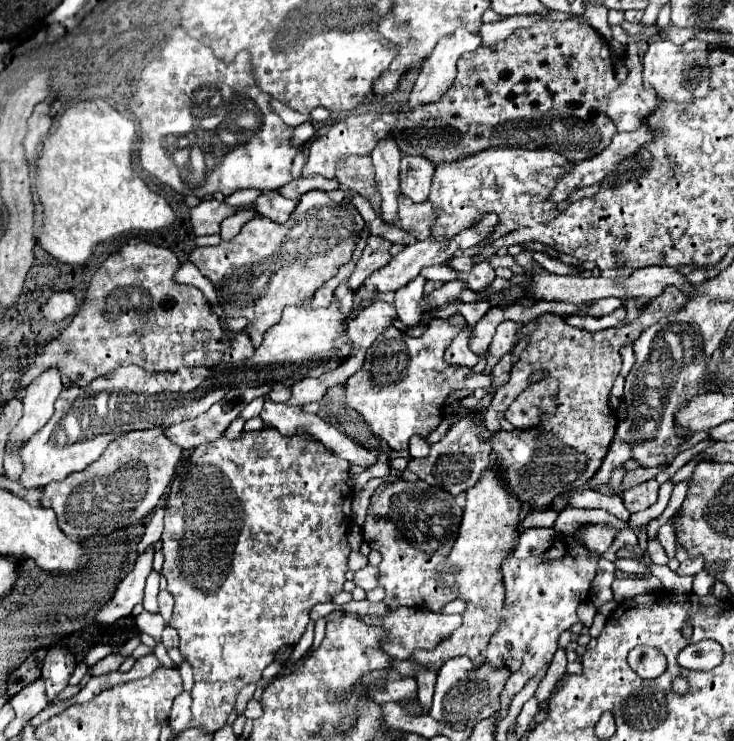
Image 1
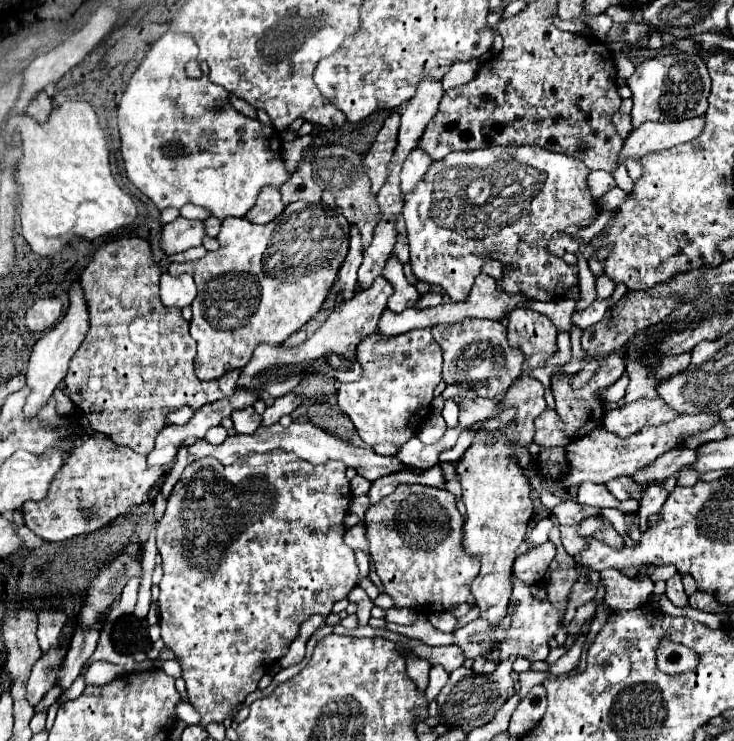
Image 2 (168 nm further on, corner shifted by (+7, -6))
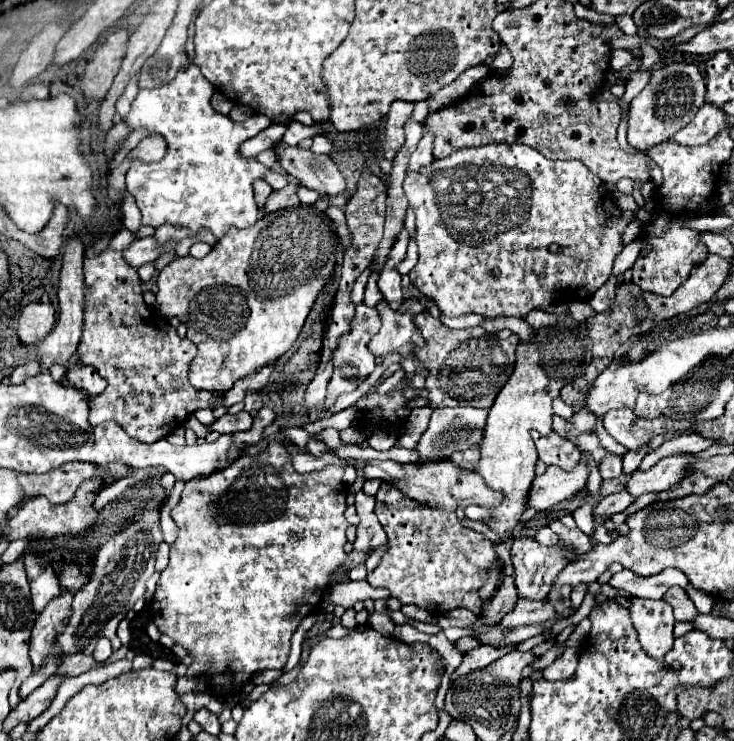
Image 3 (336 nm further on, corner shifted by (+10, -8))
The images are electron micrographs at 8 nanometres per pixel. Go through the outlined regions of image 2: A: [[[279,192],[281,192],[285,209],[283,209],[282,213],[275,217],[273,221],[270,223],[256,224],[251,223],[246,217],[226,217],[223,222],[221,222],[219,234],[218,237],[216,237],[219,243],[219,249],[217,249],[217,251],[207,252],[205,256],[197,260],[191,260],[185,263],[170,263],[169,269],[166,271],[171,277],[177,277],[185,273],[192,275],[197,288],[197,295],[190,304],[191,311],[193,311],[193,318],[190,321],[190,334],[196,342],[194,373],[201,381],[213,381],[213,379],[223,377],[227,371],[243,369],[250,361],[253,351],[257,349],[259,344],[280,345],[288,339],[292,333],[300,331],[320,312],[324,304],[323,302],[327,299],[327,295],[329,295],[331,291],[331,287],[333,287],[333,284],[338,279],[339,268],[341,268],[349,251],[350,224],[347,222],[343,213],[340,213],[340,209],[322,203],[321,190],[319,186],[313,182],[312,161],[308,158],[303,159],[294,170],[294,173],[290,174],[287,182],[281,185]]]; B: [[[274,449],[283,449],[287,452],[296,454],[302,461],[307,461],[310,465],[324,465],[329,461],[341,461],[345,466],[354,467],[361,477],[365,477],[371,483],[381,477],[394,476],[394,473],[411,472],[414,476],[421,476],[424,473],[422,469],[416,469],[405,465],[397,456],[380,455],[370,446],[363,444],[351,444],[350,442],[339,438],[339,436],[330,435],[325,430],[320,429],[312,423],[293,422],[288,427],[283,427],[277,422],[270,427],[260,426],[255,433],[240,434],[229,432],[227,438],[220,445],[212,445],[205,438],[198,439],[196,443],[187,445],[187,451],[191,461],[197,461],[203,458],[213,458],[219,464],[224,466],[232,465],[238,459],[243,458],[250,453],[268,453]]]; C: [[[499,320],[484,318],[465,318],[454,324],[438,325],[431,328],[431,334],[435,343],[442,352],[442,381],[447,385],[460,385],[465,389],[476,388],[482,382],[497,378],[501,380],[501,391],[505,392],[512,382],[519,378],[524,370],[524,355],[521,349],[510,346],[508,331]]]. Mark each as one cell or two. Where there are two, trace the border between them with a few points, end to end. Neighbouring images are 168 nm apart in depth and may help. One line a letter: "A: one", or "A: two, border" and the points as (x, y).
A: two, border (321, 202), (315, 203), (299, 200), (290, 202), (285, 206)
B: one
C: one

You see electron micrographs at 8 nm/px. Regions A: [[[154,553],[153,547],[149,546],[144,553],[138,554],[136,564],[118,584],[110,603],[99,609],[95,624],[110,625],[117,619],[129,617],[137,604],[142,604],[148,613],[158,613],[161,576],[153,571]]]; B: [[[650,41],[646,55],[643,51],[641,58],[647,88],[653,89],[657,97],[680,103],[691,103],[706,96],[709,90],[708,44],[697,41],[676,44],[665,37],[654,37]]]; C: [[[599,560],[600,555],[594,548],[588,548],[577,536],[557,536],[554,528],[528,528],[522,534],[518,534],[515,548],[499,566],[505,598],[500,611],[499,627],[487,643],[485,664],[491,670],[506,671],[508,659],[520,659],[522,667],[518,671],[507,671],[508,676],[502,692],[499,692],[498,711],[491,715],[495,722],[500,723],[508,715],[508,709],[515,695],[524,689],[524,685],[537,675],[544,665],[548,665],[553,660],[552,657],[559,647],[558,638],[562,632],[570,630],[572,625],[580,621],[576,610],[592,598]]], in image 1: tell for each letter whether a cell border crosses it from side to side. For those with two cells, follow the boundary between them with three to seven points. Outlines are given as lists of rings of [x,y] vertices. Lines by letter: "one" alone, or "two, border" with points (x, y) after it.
A: two, border (152, 569), (145, 578), (142, 603)
B: one
C: two, border (557, 536), (542, 552), (532, 552), (525, 557), (517, 557), (509, 553)

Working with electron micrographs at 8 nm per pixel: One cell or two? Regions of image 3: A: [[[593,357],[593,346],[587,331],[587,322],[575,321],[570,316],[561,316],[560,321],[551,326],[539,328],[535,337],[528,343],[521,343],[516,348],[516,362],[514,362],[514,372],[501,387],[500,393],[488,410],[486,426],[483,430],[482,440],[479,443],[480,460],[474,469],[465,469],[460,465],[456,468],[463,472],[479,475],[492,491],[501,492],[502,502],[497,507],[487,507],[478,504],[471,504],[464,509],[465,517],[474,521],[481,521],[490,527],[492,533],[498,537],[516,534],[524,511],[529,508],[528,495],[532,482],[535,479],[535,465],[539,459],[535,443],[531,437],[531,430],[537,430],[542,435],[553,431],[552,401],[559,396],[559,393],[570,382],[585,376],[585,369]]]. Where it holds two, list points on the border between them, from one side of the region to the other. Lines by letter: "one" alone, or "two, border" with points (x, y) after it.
A: one

